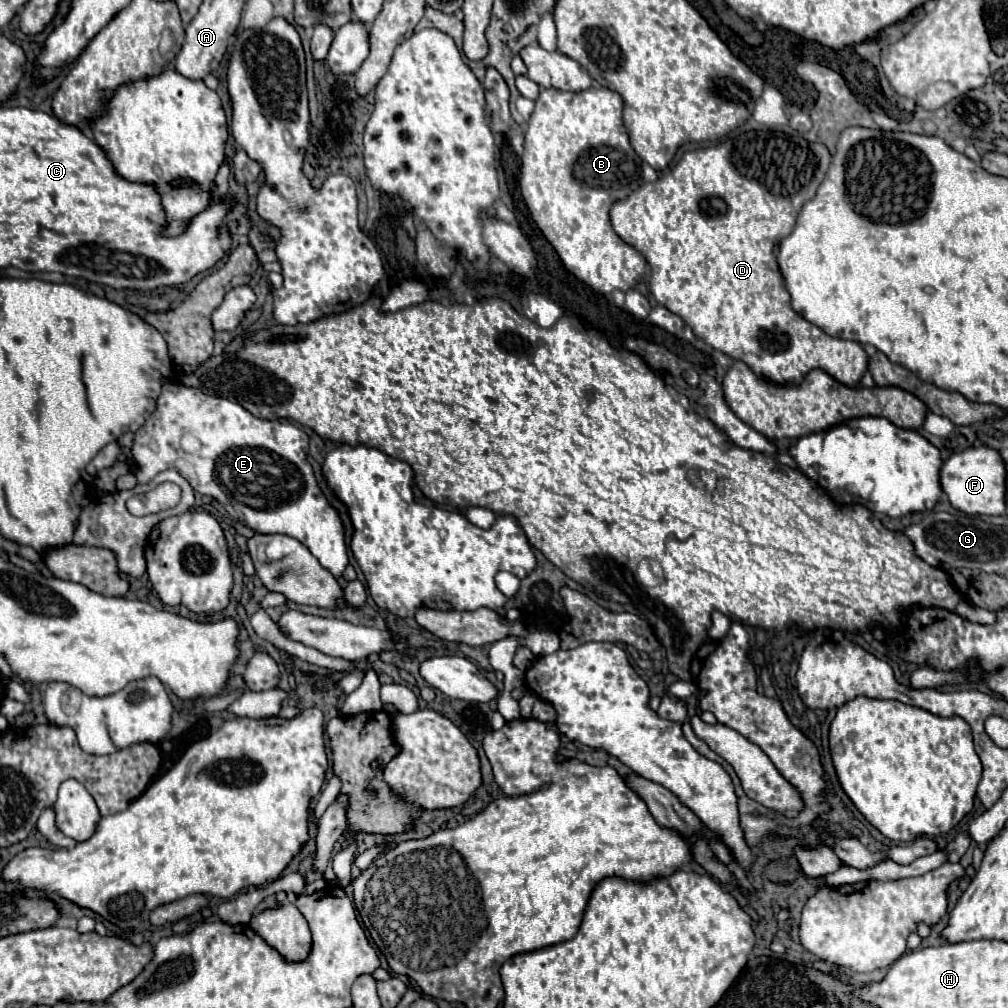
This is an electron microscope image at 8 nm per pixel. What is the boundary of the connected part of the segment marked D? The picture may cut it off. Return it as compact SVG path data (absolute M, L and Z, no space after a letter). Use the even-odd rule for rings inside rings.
M778 130L744 132L744 134L736 136L736 138L730 138L730 140L722 142L722 144L718 144L718 146L710 146L710 148L700 148L700 150L694 150L694 152L686 152L682 156L682 160L674 168L670 168L670 172L666 172L656 182L642 184L626 200L614 202L614 206L610 210L610 220L612 220L614 232L626 244L630 244L632 248L636 248L646 258L646 262L650 264L650 268L652 268L650 292L658 300L658 304L662 304L670 312L678 314L694 330L694 336L700 338L700 340L704 340L708 346L712 346L712 348L728 354L734 360L746 362L756 376L766 378L770 382L776 382L776 384L782 384L782 386L798 386L804 380L804 376L810 370L814 370L814 368L824 370L826 374L830 374L832 378L836 378L838 382L842 382L844 386L860 386L862 376L868 370L868 356L866 356L864 348L858 342L832 338L824 330L820 330L818 326L810 324L808 320L804 320L802 316L798 316L792 310L790 296L788 296L788 292L786 292L786 288L782 284L782 274L778 270L776 254L774 254L774 248L778 246L778 242L784 240L792 232L792 228L796 224L796 216L802 210L804 202L810 202L814 198L820 182L826 176L828 164L830 164L830 152L828 152L828 148L824 144L812 144L812 142L806 142L802 136L792 136L792 134L784 134L784 132L778 132Z

